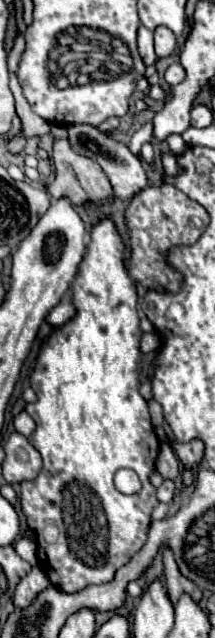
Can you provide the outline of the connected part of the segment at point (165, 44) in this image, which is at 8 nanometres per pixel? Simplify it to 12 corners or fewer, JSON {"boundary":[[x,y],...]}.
{"boundary":[[155,29],[155,53],[167,57],[175,49],[175,33]]}

